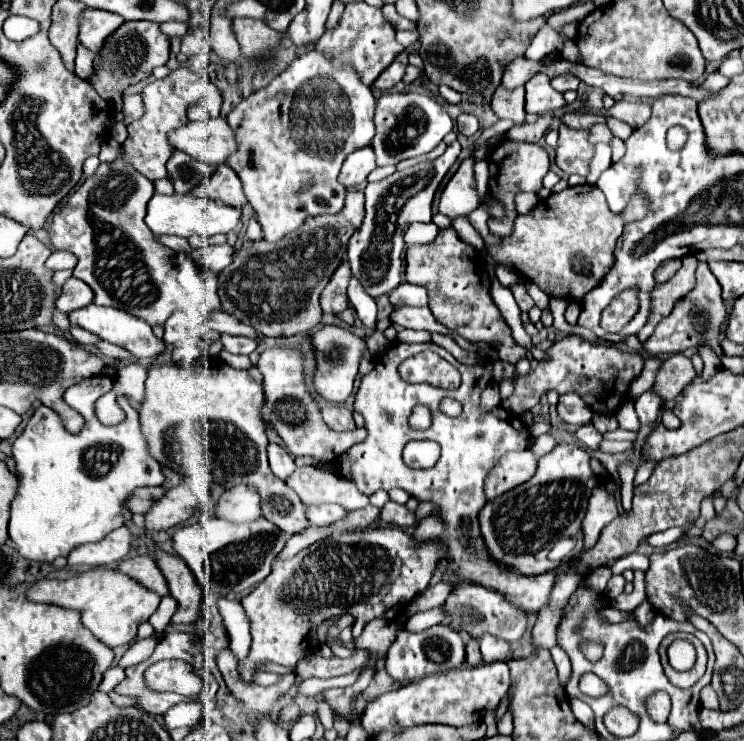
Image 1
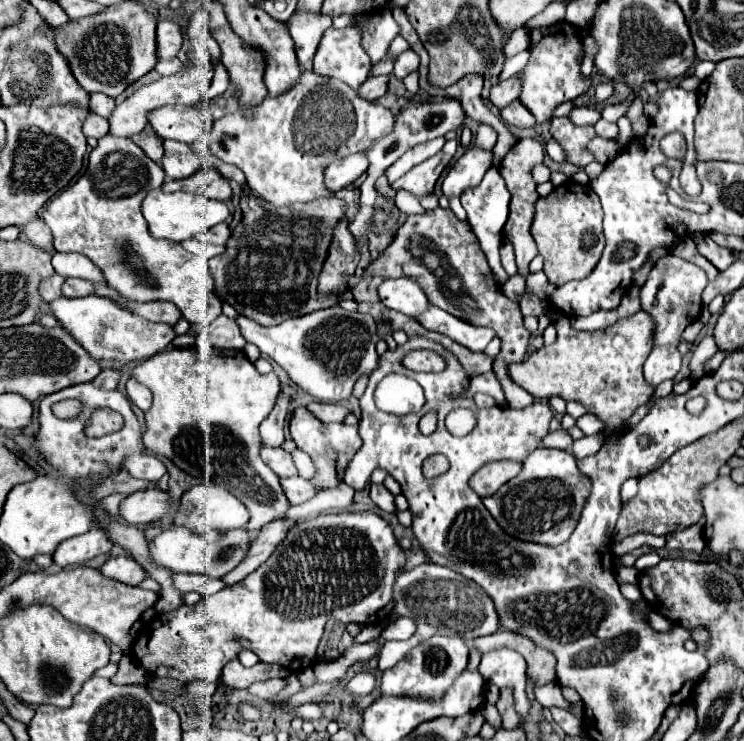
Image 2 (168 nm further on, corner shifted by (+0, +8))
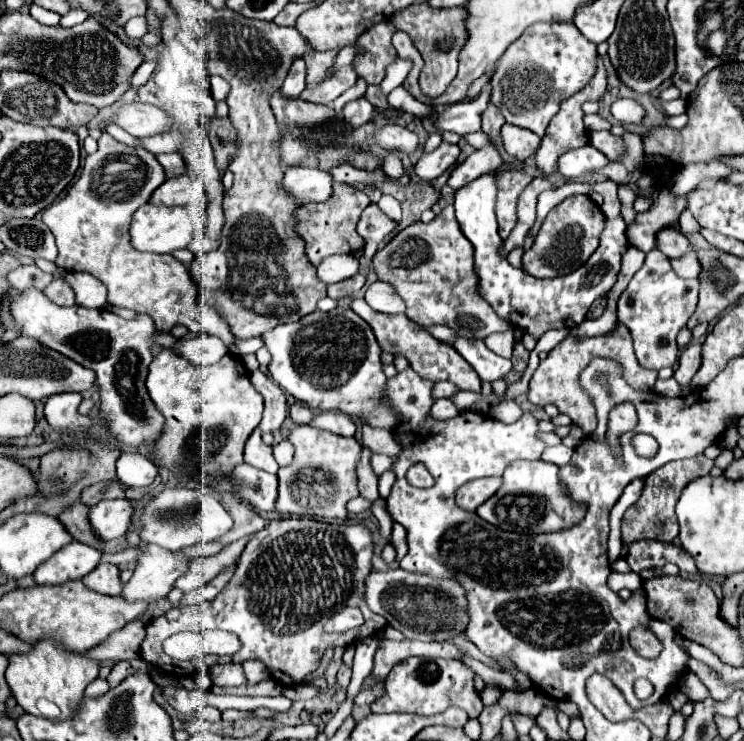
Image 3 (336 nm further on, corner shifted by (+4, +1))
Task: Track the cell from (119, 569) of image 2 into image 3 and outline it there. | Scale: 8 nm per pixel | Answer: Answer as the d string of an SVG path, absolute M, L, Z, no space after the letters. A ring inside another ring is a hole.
M113 563L97 565L95 571L85 575L81 581L85 587L103 595L121 595L121 589L123 589L123 583L119 579L119 569Z

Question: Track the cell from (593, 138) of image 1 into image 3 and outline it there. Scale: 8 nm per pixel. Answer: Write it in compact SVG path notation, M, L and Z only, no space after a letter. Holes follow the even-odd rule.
M609 131L591 133L591 145L597 147L601 153L605 153L609 159L617 159L625 151L625 145L623 145L621 137L611 135Z

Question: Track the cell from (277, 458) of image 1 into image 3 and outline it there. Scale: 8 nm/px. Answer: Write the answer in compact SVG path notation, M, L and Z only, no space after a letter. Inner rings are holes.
M259 369L249 375L249 381L265 399L265 413L259 423L259 429L263 433L279 429L283 425L283 419L289 413L289 405L287 405L287 397L285 397L283 389L275 381L271 381L269 375L265 375Z

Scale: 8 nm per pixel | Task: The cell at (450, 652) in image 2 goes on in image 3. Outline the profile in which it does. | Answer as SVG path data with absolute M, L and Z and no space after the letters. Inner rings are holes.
M409 657L397 663L387 679L387 695L377 699L371 705L373 713L419 713L433 715L441 713L447 707L455 705L467 711L469 719L479 717L483 711L483 703L479 693L473 687L475 673L459 661L453 659L425 659L425 657Z

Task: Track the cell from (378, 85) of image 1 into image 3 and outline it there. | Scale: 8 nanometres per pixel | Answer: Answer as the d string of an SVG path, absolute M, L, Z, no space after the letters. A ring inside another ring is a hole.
M361 97L361 99L355 99L355 101L345 105L343 117L353 129L357 129L373 119L373 111L375 111L375 107L365 97Z

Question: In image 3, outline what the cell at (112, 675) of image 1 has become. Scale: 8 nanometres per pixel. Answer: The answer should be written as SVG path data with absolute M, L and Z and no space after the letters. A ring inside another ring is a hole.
M95 679L89 687L87 687L87 691L85 691L85 695L89 695L89 697L101 697L101 695L105 695L105 691L109 691L109 685L107 685L107 681L105 679Z

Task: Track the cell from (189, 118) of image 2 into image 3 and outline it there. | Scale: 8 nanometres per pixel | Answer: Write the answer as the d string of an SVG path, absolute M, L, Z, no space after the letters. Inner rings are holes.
M129 103L117 109L113 115L113 123L131 133L133 137L151 137L159 133L167 133L173 127L173 117L169 117L165 111L161 111L155 105L147 103Z

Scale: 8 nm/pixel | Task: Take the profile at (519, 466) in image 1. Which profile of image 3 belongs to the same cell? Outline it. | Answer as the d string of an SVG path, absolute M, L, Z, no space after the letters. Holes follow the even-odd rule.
M485 477L485 479L469 481L457 489L457 495L455 495L457 505L465 507L467 511L475 511L481 503L485 503L491 495L495 495L499 487L501 487L499 477Z

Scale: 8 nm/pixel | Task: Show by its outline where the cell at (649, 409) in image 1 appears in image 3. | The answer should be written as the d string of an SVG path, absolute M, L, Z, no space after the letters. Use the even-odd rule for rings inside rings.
M651 249L645 255L643 267L633 275L617 303L619 321L629 327L635 343L635 355L645 369L659 371L663 367L671 367L677 361L679 349L675 337L679 329L687 325L687 319L697 307L697 289L699 281L675 275L669 259L659 249Z

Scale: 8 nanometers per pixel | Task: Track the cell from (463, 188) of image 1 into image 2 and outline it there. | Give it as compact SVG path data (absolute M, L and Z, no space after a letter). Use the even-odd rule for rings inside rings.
M469 148L449 170L449 174L443 180L443 196L453 198L461 196L461 192L475 188L481 184L485 172L493 164L493 154L479 150L479 148Z

